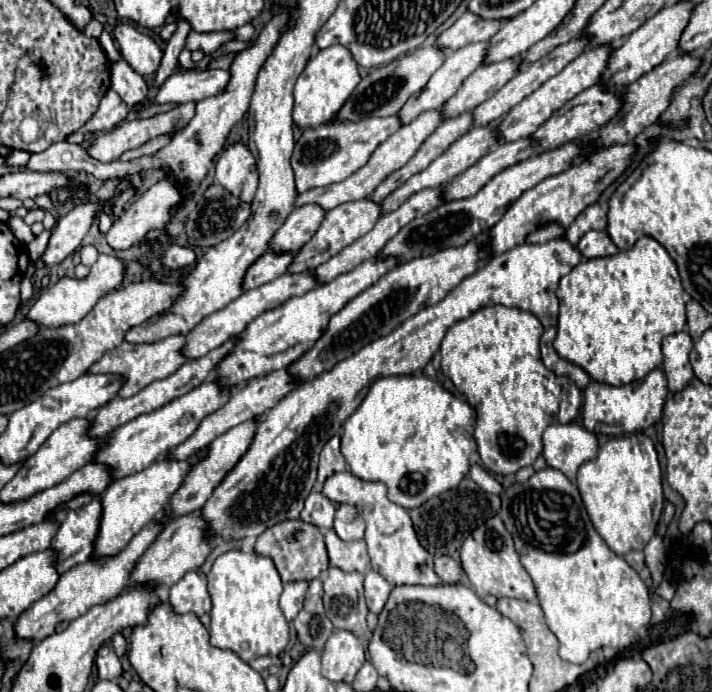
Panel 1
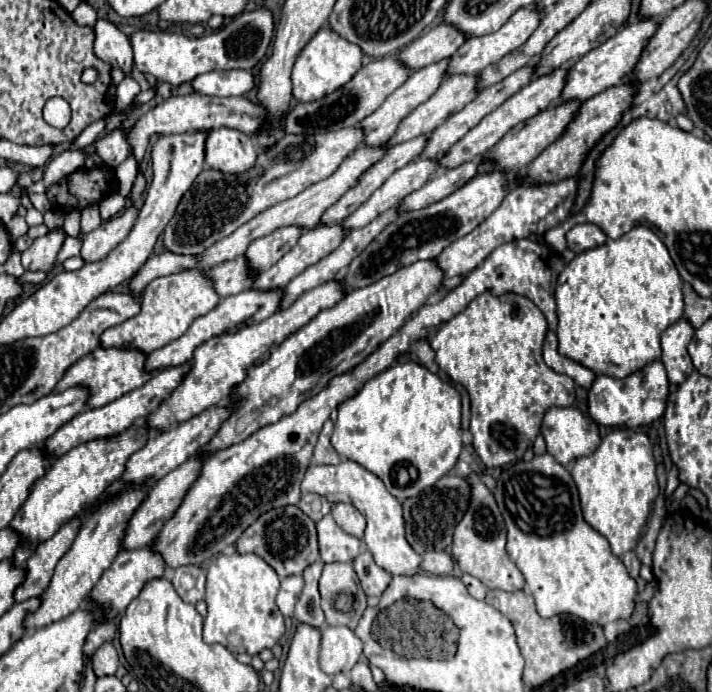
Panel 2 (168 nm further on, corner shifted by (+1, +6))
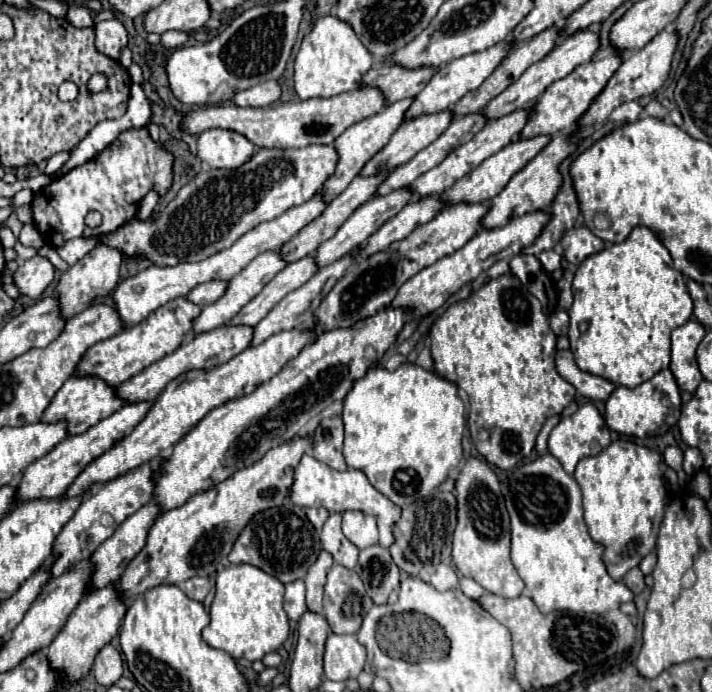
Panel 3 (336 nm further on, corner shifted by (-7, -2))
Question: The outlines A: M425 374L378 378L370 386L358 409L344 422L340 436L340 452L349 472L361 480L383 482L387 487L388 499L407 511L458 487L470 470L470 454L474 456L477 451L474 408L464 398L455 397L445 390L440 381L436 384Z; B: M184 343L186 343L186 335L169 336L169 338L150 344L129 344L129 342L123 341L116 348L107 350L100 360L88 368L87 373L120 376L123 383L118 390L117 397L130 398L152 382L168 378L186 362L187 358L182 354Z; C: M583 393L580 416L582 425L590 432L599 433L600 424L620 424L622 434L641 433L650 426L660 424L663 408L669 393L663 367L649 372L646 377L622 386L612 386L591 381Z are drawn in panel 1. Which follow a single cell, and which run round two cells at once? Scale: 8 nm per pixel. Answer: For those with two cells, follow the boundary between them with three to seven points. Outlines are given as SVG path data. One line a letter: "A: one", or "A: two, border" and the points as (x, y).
A: one
B: one
C: one

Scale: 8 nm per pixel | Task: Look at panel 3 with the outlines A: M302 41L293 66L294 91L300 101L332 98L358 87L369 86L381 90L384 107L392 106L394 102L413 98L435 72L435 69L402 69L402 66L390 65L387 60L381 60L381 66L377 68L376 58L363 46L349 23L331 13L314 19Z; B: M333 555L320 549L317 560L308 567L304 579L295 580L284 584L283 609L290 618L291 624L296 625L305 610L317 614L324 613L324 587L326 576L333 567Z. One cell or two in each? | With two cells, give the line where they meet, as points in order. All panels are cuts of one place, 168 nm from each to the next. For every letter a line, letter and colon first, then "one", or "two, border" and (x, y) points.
A: two, border (374, 64), (360, 79), (360, 86)
B: two, border (304, 579), (305, 594), (307, 609)

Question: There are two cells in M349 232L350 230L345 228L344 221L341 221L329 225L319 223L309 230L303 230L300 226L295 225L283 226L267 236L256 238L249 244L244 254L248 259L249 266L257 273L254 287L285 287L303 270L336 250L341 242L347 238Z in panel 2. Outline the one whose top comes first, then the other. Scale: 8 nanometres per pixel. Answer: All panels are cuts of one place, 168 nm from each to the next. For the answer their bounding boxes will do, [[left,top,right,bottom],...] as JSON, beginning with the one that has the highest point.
[[254,221,350,287],[244,226,303,275]]

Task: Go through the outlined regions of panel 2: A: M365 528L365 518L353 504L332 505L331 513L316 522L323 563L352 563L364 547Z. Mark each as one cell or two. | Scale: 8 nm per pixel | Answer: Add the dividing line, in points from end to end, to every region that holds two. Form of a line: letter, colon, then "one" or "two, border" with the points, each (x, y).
A: two, border (331, 513), (332, 519), (343, 530), (362, 540)

